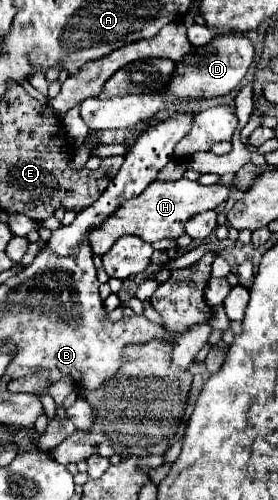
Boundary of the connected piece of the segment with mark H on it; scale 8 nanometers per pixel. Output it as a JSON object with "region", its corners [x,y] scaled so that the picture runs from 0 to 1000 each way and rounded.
{"region":[[[554,360],[547,368],[532,368],[532,376],[504,388],[482,392],[468,400],[453,400],[417,424],[403,424],[353,456],[338,456],[317,468],[317,484],[338,508],[367,512],[396,500],[396,492],[453,468],[482,468],[504,472],[525,484],[554,484],[554,480],[583,480],[583,476],[640,476],[662,468],[662,448],[705,428],[705,424],[734,424],[734,420],[763,420],[784,408],[799,408],[820,388],[835,384],[842,372],[791,372],[791,368],[763,368],[763,372],[727,372],[712,364],[691,360],[633,360],[633,364],[576,364]]]}

